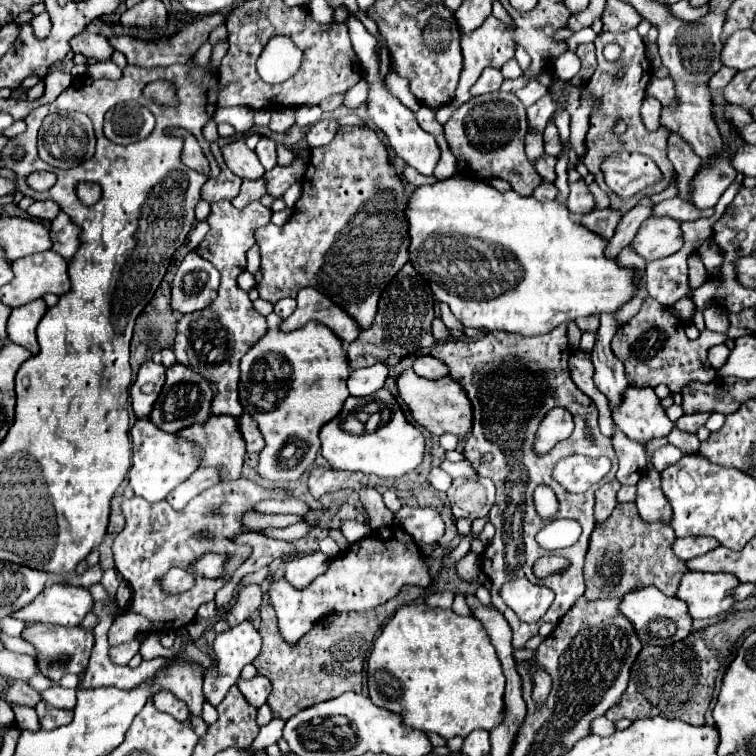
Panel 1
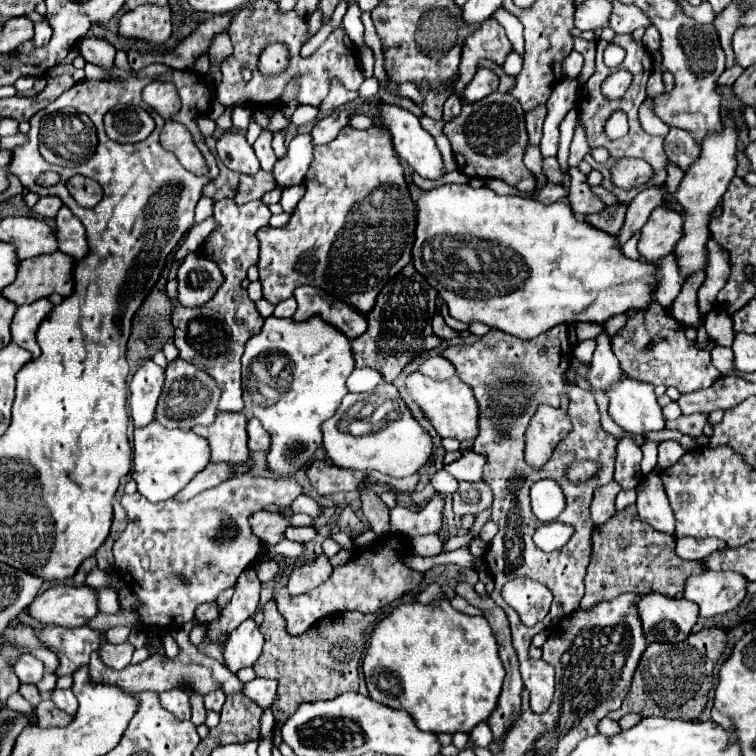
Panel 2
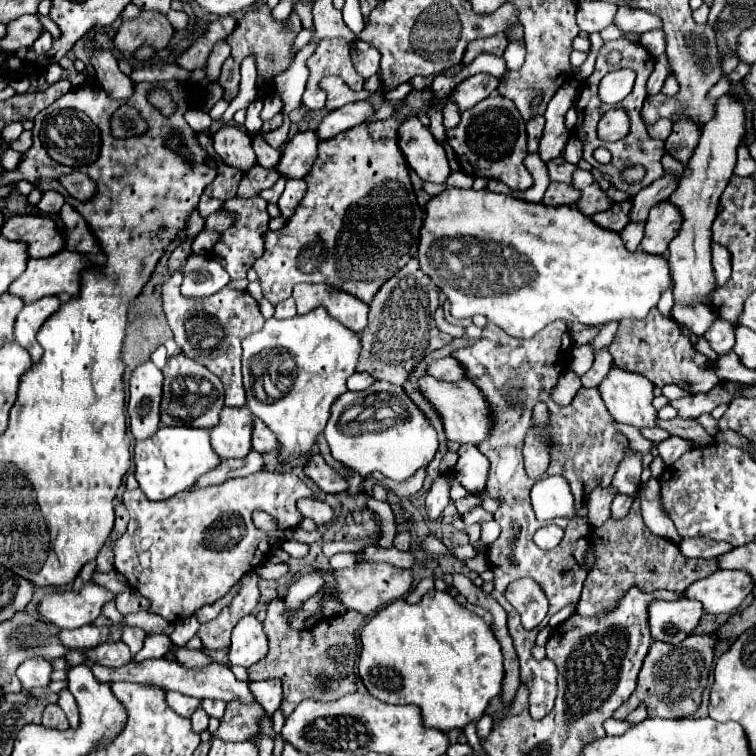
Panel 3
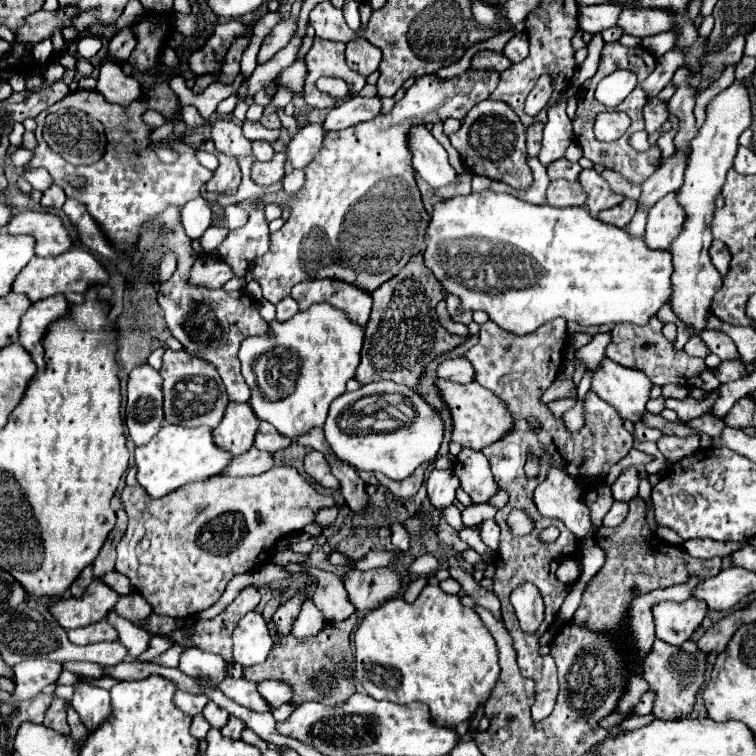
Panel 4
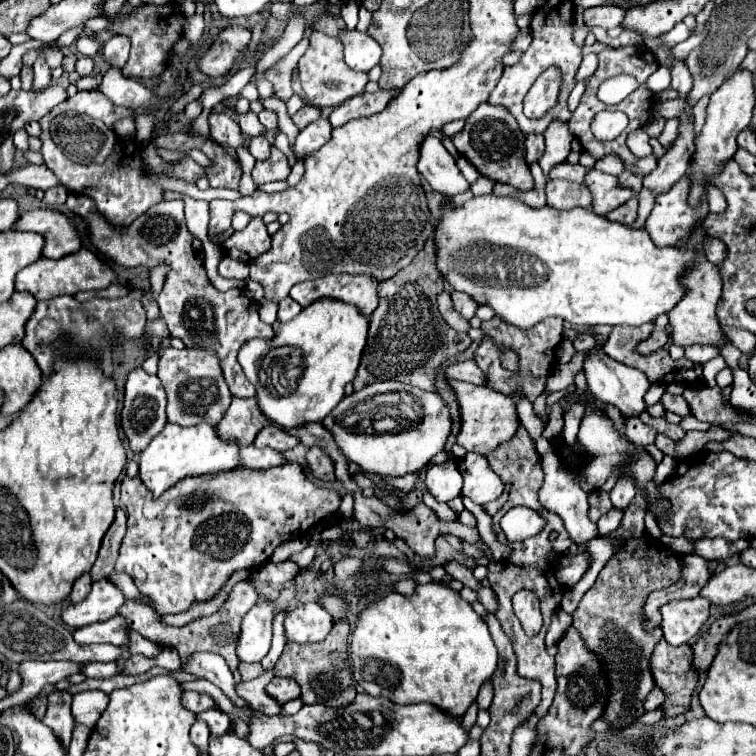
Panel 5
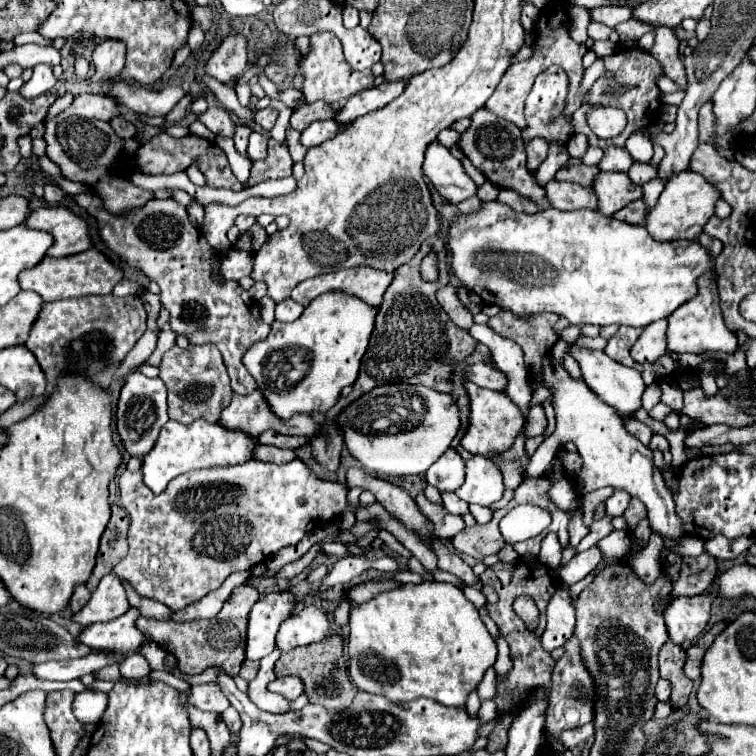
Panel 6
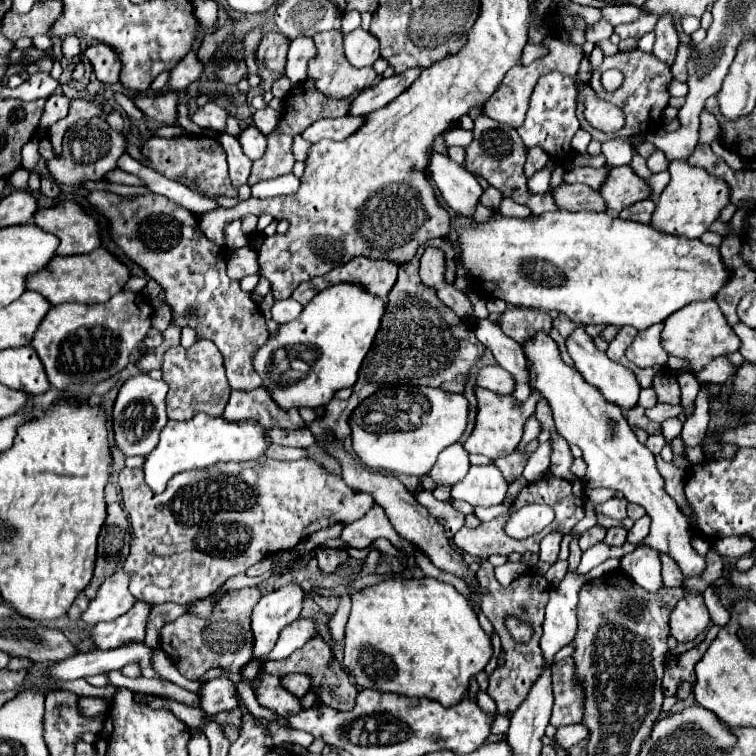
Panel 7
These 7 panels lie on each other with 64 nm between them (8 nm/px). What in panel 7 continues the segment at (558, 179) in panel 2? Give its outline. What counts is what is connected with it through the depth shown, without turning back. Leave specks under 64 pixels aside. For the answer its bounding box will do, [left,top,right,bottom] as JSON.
[564,168,608,190]

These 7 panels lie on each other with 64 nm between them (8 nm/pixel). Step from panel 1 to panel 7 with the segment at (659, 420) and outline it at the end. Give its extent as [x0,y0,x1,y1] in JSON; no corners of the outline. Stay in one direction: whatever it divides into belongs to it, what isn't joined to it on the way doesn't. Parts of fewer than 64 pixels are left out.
[566,324,640,410]

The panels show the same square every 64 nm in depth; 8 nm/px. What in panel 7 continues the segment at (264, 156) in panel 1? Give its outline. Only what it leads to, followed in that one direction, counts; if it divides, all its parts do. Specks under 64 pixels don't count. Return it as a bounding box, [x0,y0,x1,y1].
[240,126,266,160]

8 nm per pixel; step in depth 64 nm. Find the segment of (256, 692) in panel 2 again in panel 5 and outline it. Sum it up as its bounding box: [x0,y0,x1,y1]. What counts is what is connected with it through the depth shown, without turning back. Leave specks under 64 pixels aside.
[266,678,300,704]

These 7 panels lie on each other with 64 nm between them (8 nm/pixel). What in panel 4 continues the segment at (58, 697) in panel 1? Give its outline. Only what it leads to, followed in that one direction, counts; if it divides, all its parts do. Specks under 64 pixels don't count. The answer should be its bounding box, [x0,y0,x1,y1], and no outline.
[68,706,88,748]

